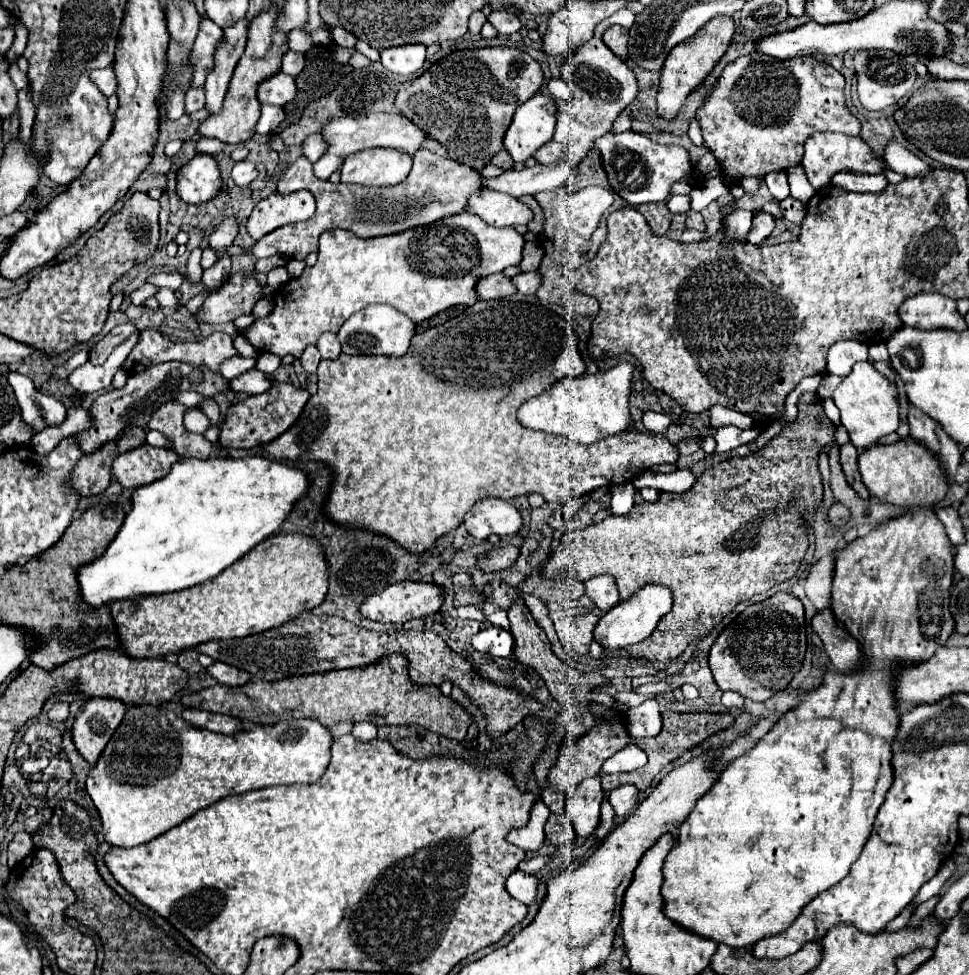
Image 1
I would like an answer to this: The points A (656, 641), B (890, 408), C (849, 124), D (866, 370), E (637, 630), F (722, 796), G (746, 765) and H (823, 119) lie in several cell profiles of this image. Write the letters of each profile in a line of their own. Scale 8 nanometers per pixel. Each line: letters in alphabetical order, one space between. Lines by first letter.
A
B D
C H
E
F G

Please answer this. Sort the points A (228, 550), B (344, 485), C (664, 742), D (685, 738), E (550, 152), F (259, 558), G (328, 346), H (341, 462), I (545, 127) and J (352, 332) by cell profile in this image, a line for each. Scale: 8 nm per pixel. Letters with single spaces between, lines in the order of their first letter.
A
B H
C D
E
F
G
I
J

